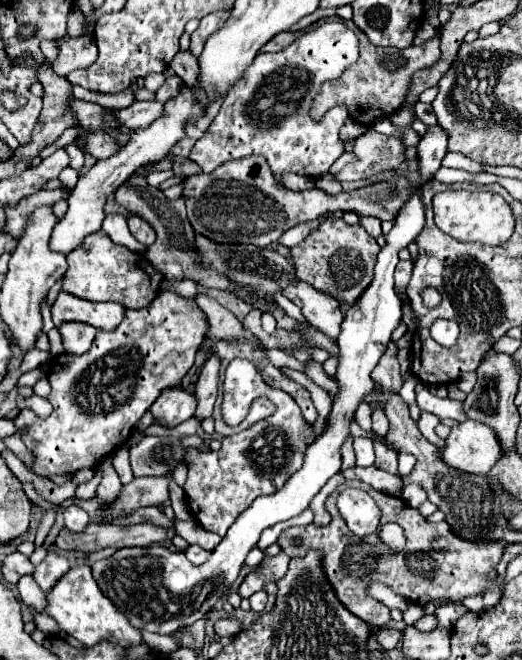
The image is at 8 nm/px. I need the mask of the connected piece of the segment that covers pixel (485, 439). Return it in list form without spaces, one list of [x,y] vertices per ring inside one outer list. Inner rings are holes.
[[[464,421],[452,427],[444,443],[446,445],[438,449],[444,463],[464,473],[486,475],[502,455],[494,431],[478,421]]]

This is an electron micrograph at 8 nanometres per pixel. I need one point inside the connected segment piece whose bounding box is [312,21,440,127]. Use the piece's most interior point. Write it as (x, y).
(375, 86)

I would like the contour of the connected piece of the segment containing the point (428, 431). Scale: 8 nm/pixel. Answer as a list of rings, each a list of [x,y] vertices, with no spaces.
[[[422,411],[420,413],[420,419],[418,419],[418,429],[420,433],[434,445],[442,445],[442,439],[434,433],[434,427],[440,423],[440,417],[434,415],[434,413],[428,413],[428,411]]]

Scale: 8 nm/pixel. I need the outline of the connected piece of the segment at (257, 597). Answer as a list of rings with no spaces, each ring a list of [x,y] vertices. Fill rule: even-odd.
[[[262,589],[262,591],[258,591],[258,593],[254,593],[252,597],[250,597],[250,605],[252,605],[252,611],[256,611],[256,613],[262,613],[264,611],[264,607],[266,607],[266,599],[268,599],[268,593]]]

